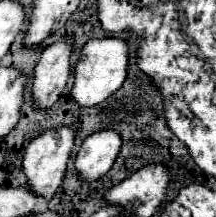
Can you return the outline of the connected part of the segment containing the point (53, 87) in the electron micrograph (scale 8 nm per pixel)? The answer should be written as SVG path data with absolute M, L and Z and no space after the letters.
M67 37L45 47L35 67L31 97L35 109L49 109L63 93L71 75L71 43Z

